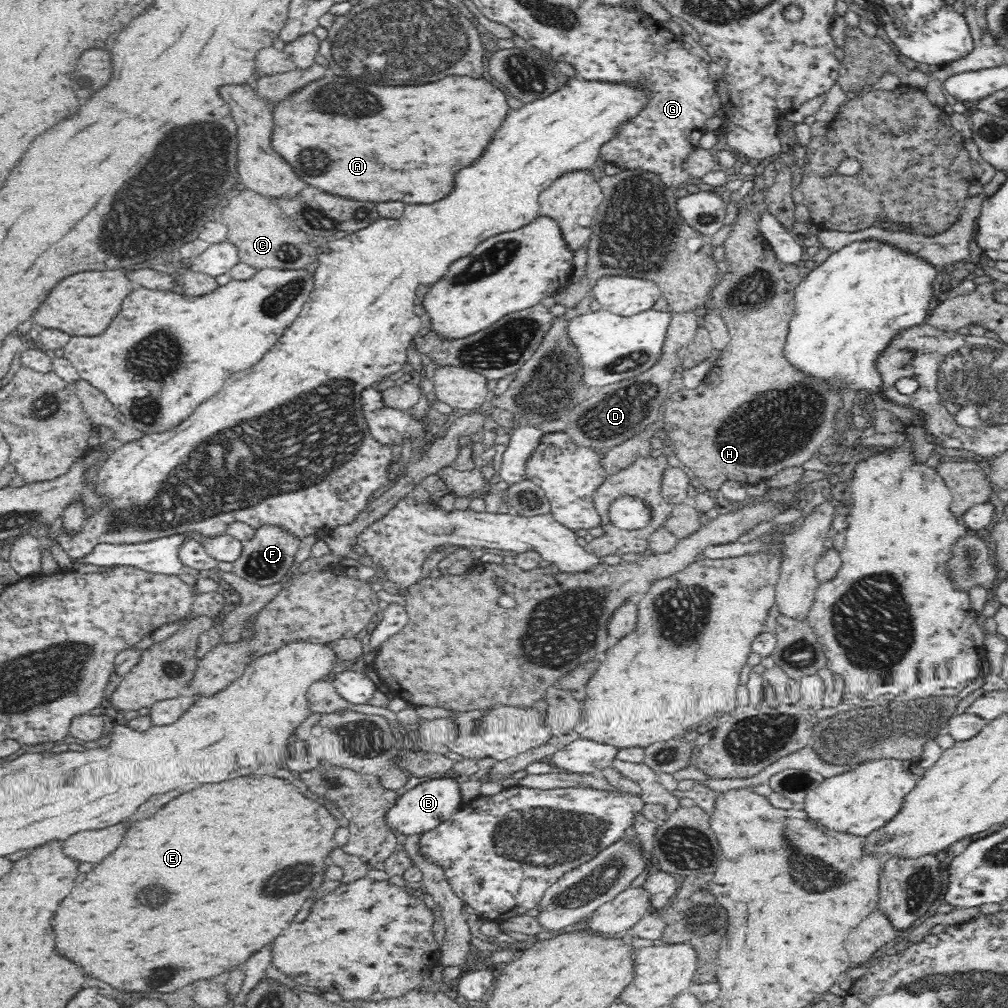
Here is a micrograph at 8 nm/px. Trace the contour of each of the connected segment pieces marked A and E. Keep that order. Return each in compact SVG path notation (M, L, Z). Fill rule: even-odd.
M329 73L292 94L292 98L276 104L272 143L288 163L300 170L304 182L326 192L372 202L402 200L408 204L432 204L446 198L454 190L456 174L472 166L486 152L486 146L510 112L508 99L488 80L472 76L448 76L426 86L360 86L352 80L342 82L338 75Z
M254 771L249 775L230 778L224 782L199 785L184 790L168 804L158 809L156 814L152 814L150 820L147 817L136 821L124 834L118 850L112 852L108 858L104 858L104 862L98 864L86 876L84 882L76 884L76 888L58 904L54 918L50 922L52 932L54 932L56 952L62 958L80 966L86 976L106 982L110 988L120 990L120 992L170 994L198 980L214 979L226 970L231 971L230 968L239 969L243 965L242 962L248 960L248 956L252 956L256 950L260 950L268 942L273 942L290 926L300 906L312 897L313 891L324 881L324 858L330 852L330 848L335 848L334 830L339 827L338 820L333 815L330 816L318 802L312 802L306 796L302 796L294 784L287 779L273 776L271 772L258 775ZM160 886L176 886L176 896L168 896L164 902L164 890L160 890Z

